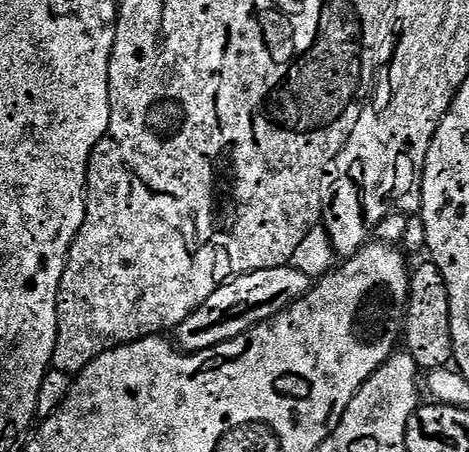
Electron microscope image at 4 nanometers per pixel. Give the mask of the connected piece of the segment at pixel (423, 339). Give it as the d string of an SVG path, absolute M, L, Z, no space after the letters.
M424 261L412 268L409 276L409 301L405 304L403 324L404 350L426 372L445 369L453 357L451 325L449 324L449 294L439 269L431 261Z

